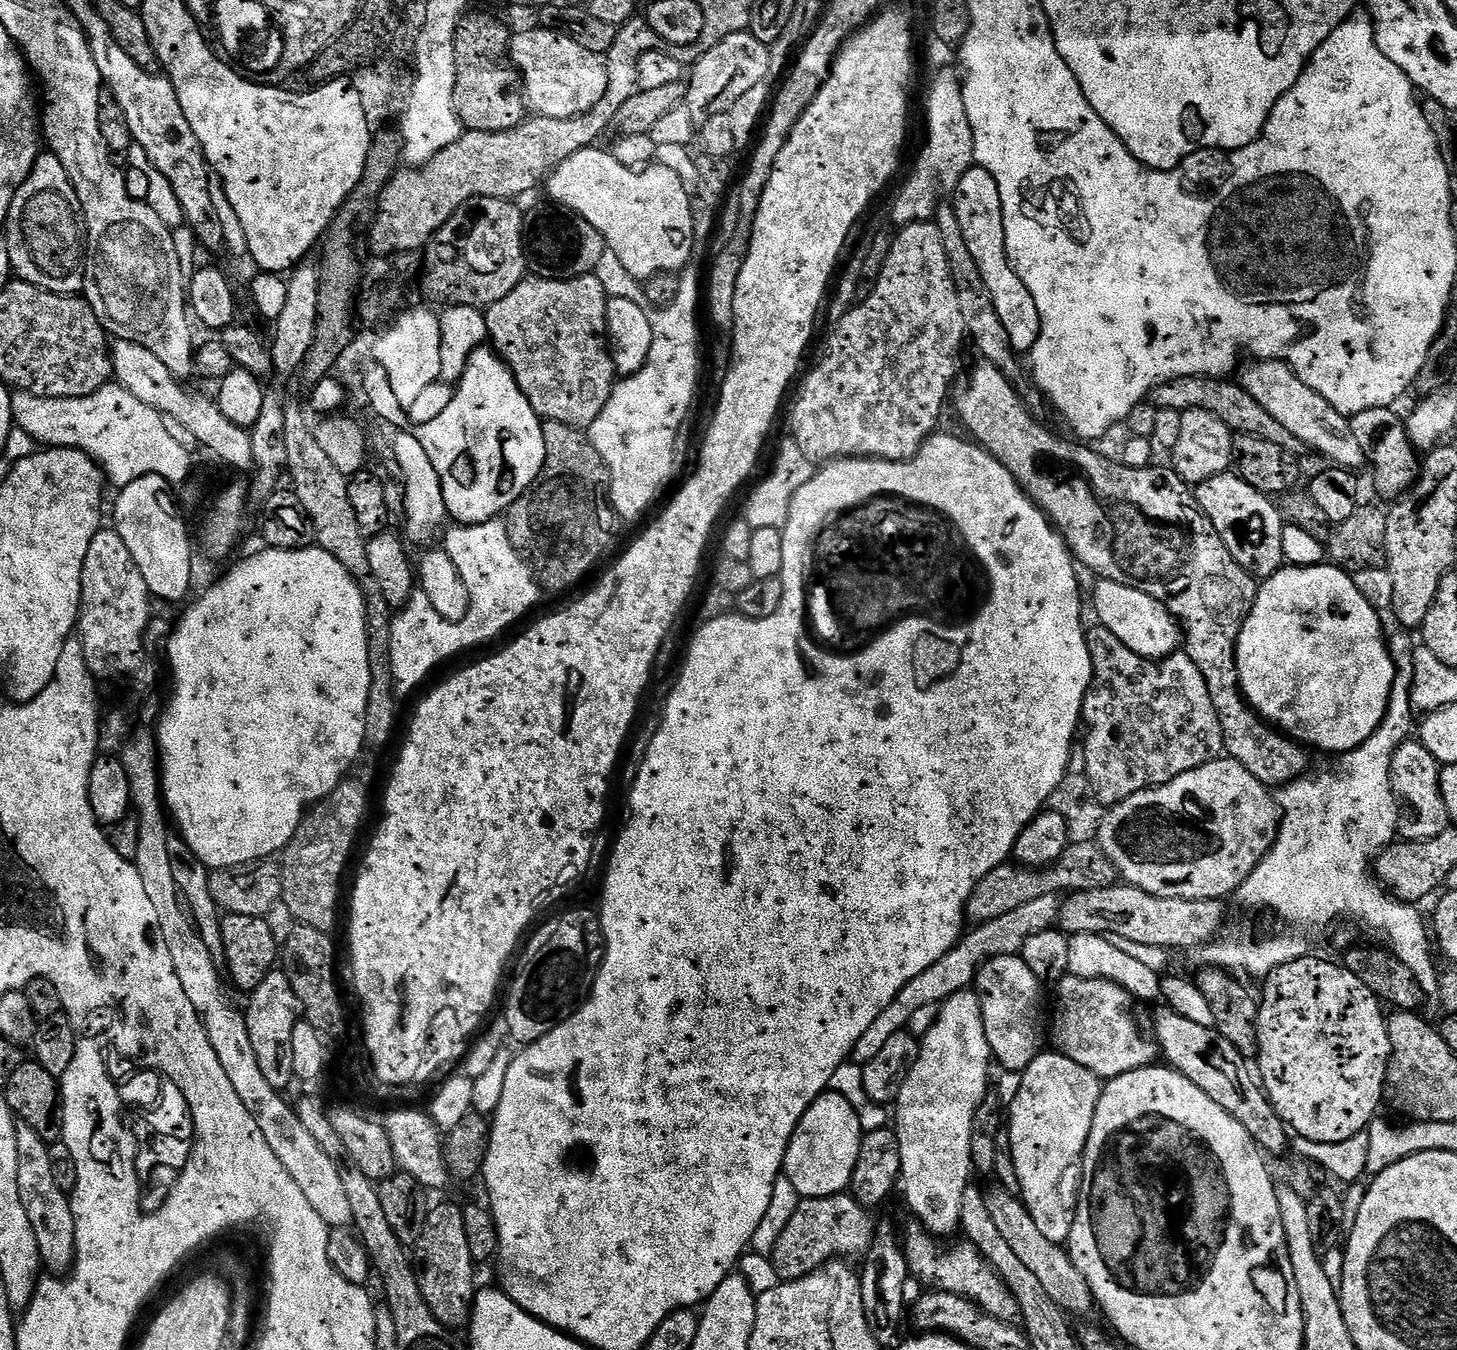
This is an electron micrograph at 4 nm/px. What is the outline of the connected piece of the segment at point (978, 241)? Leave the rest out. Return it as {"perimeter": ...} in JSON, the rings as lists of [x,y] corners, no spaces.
{"perimeter":[[[973,166],[962,176],[954,193],[954,207],[958,214],[958,226],[962,226],[962,234],[966,237],[966,246],[970,255],[974,257],[979,272],[984,272],[982,278],[986,283],[986,290],[990,290],[990,298],[994,298],[994,310],[998,310],[998,318],[1004,316],[1002,326],[1008,324],[1006,334],[1012,332],[1010,340],[1016,340],[1012,347],[1018,354],[1031,353],[1031,346],[1035,346],[1040,337],[1036,335],[1036,315],[1038,306],[1034,306],[1034,294],[1028,296],[1030,290],[1024,292],[1026,282],[1012,276],[1014,266],[1006,254],[1006,230],[1002,218],[1002,194],[998,194],[998,182],[994,182],[994,174],[985,168]]]}

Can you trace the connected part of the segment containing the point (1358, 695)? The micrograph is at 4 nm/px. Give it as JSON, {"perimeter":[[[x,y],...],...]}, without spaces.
{"perimeter":[[[1331,563],[1315,564],[1309,568],[1293,568],[1285,566],[1273,576],[1267,577],[1257,587],[1256,601],[1238,634],[1236,643],[1236,669],[1240,679],[1240,691],[1244,693],[1244,699],[1252,707],[1262,720],[1275,726],[1285,736],[1307,746],[1309,749],[1318,748],[1326,752],[1334,753],[1334,756],[1344,756],[1362,746],[1374,730],[1382,722],[1382,718],[1388,709],[1392,683],[1396,677],[1396,661],[1392,659],[1389,641],[1384,640],[1384,628],[1380,625],[1381,613],[1376,610],[1363,592],[1355,586],[1353,577],[1343,568],[1337,568]]]}

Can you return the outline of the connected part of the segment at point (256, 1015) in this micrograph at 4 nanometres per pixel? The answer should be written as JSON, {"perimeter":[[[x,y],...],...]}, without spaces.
{"perimeter":[[[273,970],[269,976],[262,978],[262,986],[258,986],[247,997],[248,1008],[244,1012],[246,1026],[250,1030],[250,1043],[254,1045],[254,1055],[258,1058],[258,1066],[262,1074],[266,1074],[266,1082],[277,1090],[284,1090],[294,1080],[294,1030],[301,1023],[302,1013],[298,994],[294,994],[294,986],[290,986],[290,978],[283,970]]]}

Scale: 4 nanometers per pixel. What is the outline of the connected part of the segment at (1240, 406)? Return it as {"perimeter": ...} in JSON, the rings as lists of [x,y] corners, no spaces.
{"perimeter":[[[1219,376],[1174,378],[1152,391],[1150,402],[1158,409],[1178,410],[1183,413],[1186,410],[1206,410],[1210,414],[1222,418],[1224,425],[1233,434],[1257,436],[1266,442],[1274,442],[1274,446],[1282,446],[1286,451],[1293,454],[1300,454],[1300,452],[1305,451],[1304,444],[1298,442],[1298,438],[1294,438],[1294,434],[1290,434],[1290,430],[1286,430],[1286,426],[1282,426],[1282,422],[1277,422],[1267,410],[1262,410],[1262,406],[1258,406],[1258,402],[1254,402],[1254,398],[1250,398],[1246,389],[1232,378],[1221,378]]]}

